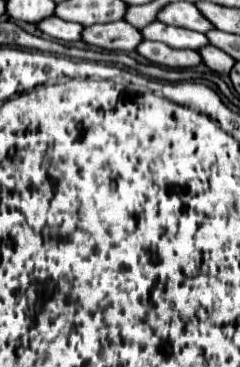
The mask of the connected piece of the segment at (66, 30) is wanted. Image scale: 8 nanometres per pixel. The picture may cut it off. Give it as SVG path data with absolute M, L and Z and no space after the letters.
M48 16L44 20L40 20L38 24L38 30L48 34L50 38L54 40L62 40L62 42L74 42L74 40L80 40L80 34L82 34L82 26L74 24L74 22L64 22L56 16Z

